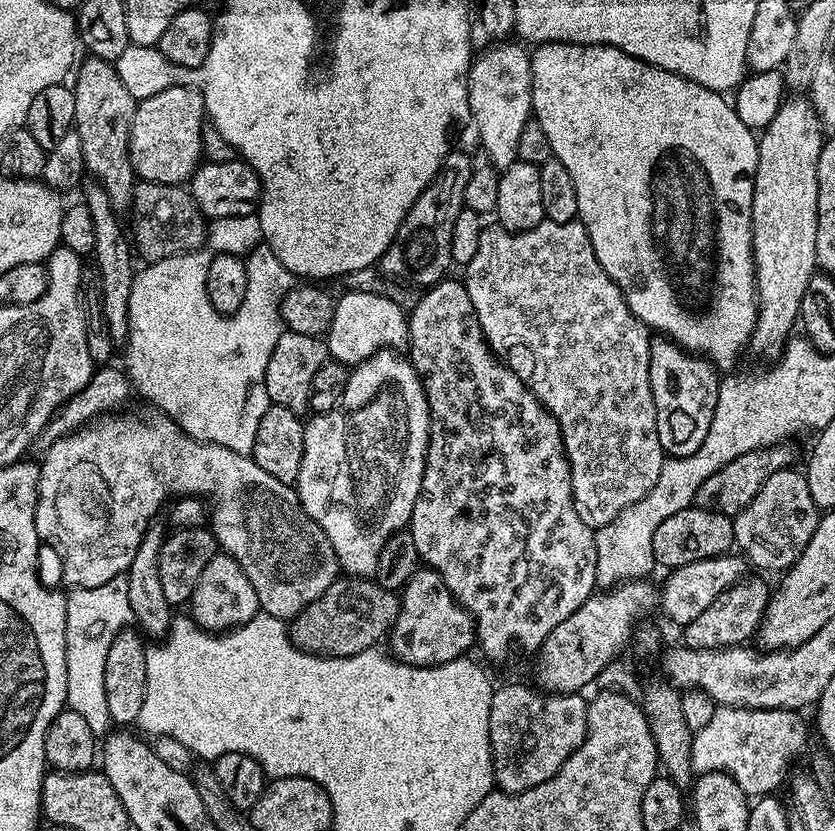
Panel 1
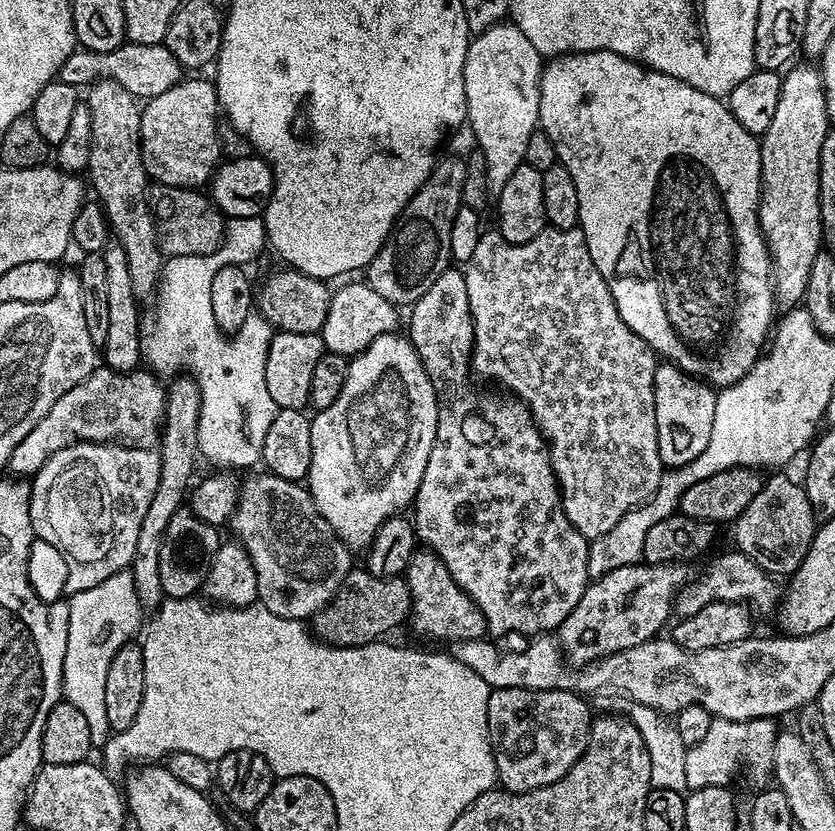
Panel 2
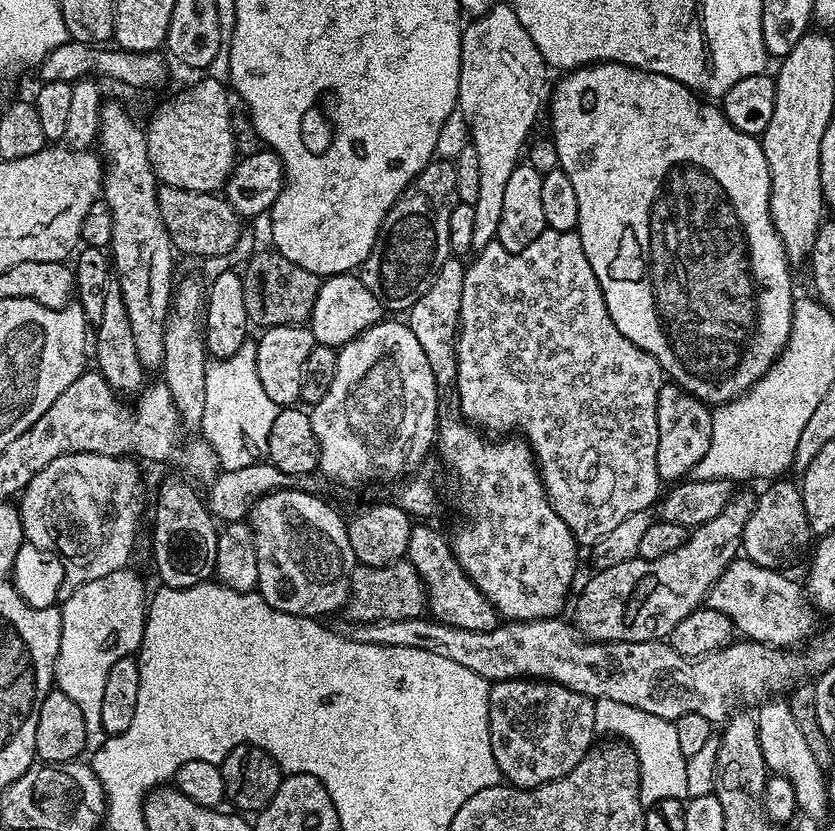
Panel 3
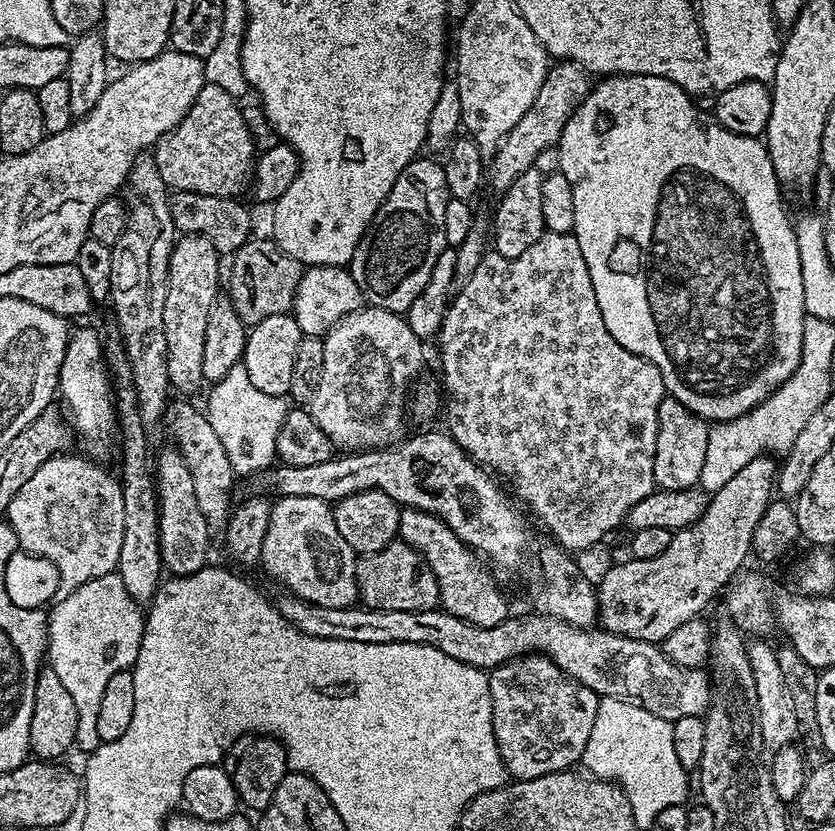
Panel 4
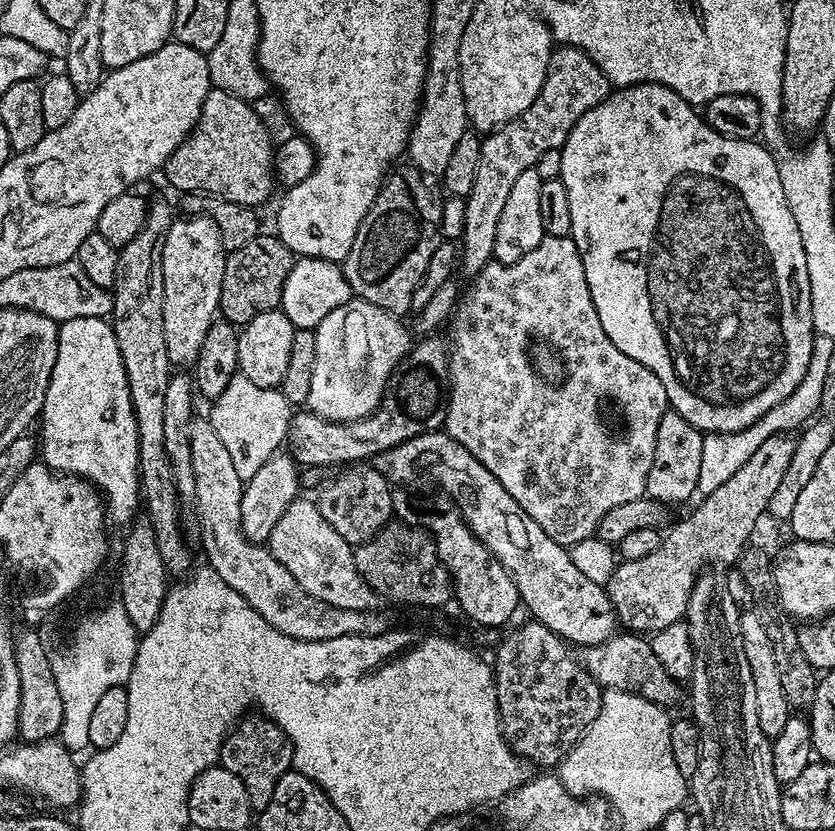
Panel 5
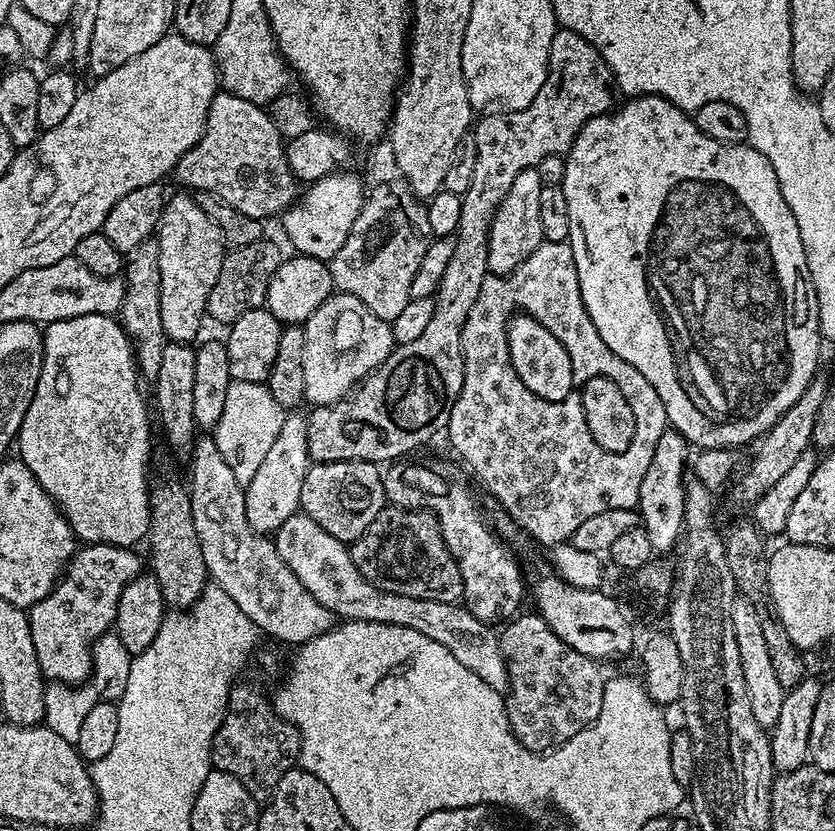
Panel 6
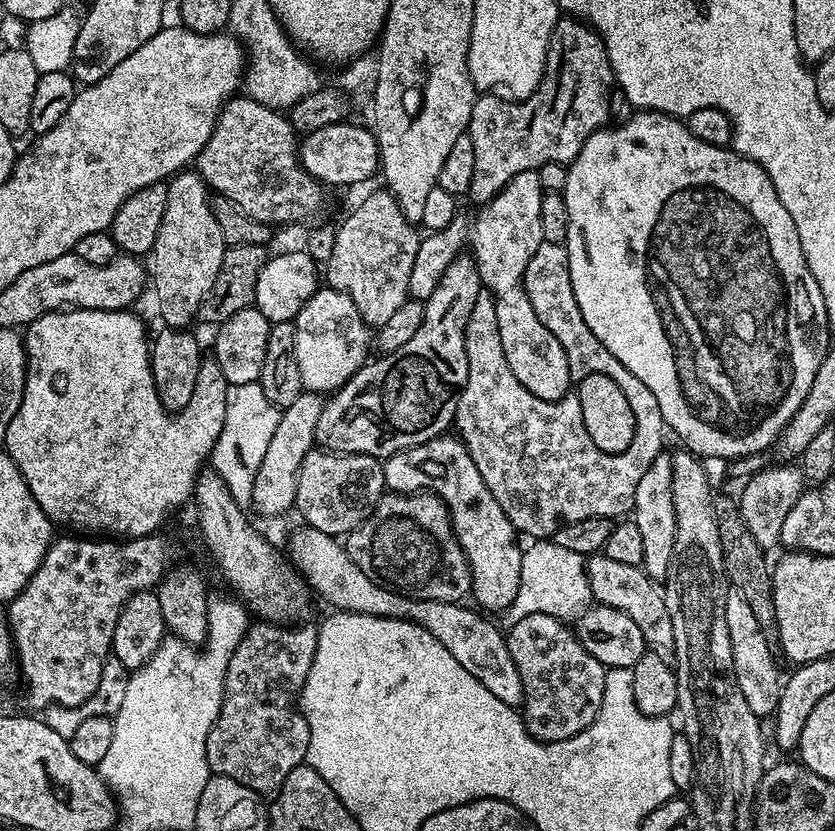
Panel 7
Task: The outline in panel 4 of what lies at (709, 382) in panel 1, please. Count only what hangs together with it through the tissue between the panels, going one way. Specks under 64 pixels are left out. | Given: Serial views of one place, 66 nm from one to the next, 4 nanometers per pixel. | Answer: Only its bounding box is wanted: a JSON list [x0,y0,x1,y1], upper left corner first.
[654,395,710,490]

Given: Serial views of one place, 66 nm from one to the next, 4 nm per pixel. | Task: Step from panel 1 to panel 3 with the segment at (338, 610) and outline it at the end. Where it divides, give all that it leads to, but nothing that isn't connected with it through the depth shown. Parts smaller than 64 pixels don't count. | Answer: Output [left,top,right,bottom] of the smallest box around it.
[346,559,428,624]

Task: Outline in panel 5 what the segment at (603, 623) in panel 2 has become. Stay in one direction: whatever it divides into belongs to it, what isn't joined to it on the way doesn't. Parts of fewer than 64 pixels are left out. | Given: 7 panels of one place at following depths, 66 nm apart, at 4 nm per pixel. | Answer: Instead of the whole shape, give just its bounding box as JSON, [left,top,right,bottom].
[606,435,796,634]

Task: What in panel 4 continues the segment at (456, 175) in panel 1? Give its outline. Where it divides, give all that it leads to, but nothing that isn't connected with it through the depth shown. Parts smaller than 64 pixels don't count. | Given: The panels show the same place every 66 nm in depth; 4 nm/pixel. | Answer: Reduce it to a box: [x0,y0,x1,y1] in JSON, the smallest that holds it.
[350,158,449,313]

